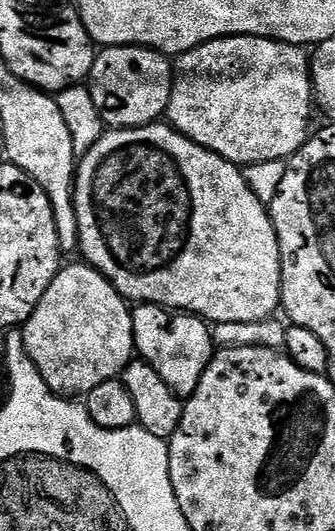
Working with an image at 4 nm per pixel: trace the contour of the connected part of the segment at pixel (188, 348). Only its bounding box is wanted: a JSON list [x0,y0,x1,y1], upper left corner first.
[132,304,215,398]

